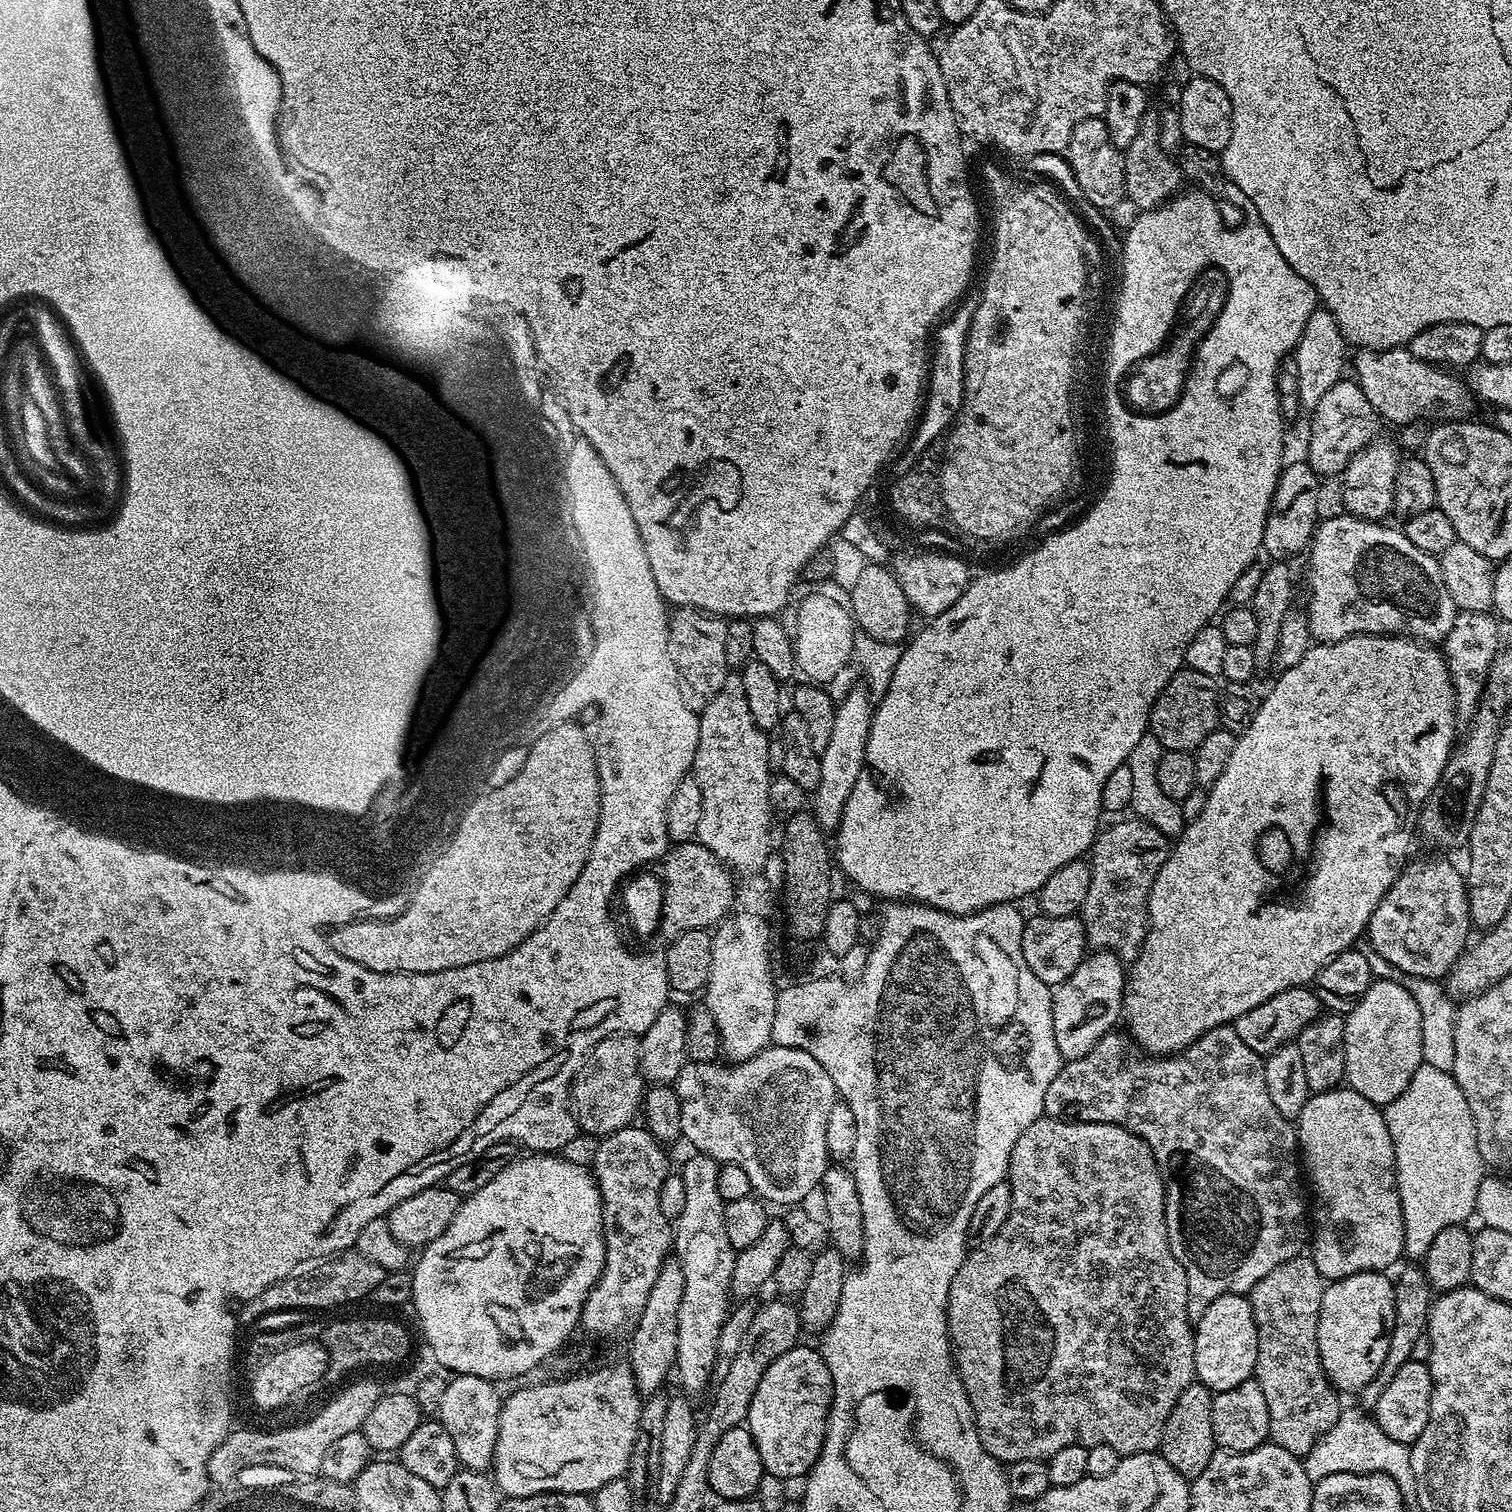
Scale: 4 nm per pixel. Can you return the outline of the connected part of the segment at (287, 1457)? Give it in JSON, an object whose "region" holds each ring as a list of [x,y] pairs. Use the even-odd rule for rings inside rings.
{"region":[[[356,1380],[346,1385],[333,1400],[326,1401],[309,1420],[301,1424],[292,1424],[289,1428],[272,1428],[269,1432],[259,1432],[256,1428],[229,1431],[228,1437],[212,1451],[206,1476],[214,1485],[222,1485],[227,1480],[235,1481],[244,1467],[261,1464],[292,1470],[298,1478],[315,1477],[322,1466],[326,1448],[346,1434],[361,1431],[366,1414],[374,1410],[381,1395],[382,1389],[374,1381]]]}

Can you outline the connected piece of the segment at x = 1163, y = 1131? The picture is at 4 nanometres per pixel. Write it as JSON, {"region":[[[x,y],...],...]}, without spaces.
{"region":[[[1225,1026],[1210,1030],[1206,1034],[1202,1034],[1202,1038],[1198,1038],[1190,1046],[1186,1046],[1181,1052],[1173,1052],[1170,1056],[1159,1058],[1139,1051],[1123,1031],[1108,1032],[1096,1043],[1094,1050],[1090,1050],[1090,1054],[1077,1060],[1069,1060],[1061,1067],[1054,1082],[1050,1082],[1050,1090],[1046,1090],[1044,1115],[1055,1116],[1061,1120],[1074,1120],[1082,1124],[1098,1122],[1099,1124],[1122,1126],[1133,1132],[1138,1138],[1142,1138],[1142,1142],[1146,1142],[1146,1146],[1150,1146],[1164,1183],[1164,1209],[1166,1210],[1166,1230],[1168,1231],[1170,1250],[1174,1254],[1174,1258],[1178,1258],[1182,1270],[1186,1270],[1189,1317],[1198,1318],[1208,1309],[1210,1302],[1214,1302],[1220,1296],[1251,1292],[1252,1287],[1259,1280],[1266,1278],[1266,1274],[1270,1274],[1270,1270],[1274,1270],[1274,1266],[1301,1255],[1305,1251],[1306,1241],[1310,1236],[1310,1212],[1304,1209],[1306,1188],[1302,1183],[1302,1168],[1298,1163],[1296,1130],[1293,1121],[1278,1112],[1273,1099],[1270,1098],[1270,1090],[1266,1090],[1264,1060],[1257,1052],[1250,1050],[1250,1046],[1246,1046],[1246,1042],[1242,1042],[1242,1038],[1238,1038],[1235,1027]]]}

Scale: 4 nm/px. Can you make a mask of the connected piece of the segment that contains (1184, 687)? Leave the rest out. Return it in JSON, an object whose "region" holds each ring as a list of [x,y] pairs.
{"region":[[[1187,666],[1181,667],[1170,678],[1170,682],[1160,691],[1159,698],[1154,702],[1152,713],[1148,719],[1151,735],[1158,738],[1161,746],[1169,752],[1192,752],[1216,729],[1220,722],[1220,692],[1217,681],[1206,674],[1198,674],[1198,670],[1190,670]]]}

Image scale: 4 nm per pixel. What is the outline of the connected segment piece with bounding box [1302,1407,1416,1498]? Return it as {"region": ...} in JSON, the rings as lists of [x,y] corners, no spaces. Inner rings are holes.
{"region":[[[1345,1407],[1341,1411],[1338,1422],[1334,1422],[1334,1426],[1330,1426],[1330,1430],[1322,1434],[1314,1450],[1305,1454],[1302,1463],[1306,1474],[1315,1482],[1330,1474],[1374,1474],[1377,1472],[1390,1477],[1399,1486],[1400,1493],[1405,1498],[1415,1497],[1414,1466],[1410,1466],[1411,1447],[1402,1442],[1394,1442],[1394,1438],[1390,1438],[1376,1425],[1375,1419],[1364,1418],[1365,1413],[1359,1407],[1356,1408]]]}

